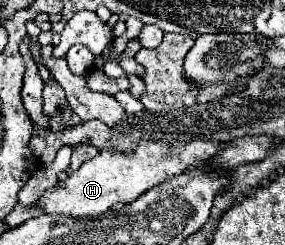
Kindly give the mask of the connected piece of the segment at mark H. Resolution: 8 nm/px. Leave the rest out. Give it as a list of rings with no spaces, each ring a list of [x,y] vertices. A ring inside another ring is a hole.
[[[141,142],[133,154],[117,154],[111,150],[101,150],[93,160],[87,160],[77,172],[67,176],[67,182],[57,182],[53,190],[47,190],[33,206],[41,208],[45,214],[59,214],[69,218],[97,218],[111,210],[113,204],[129,204],[139,198],[149,188],[161,184],[167,178],[173,178],[193,166],[199,166],[213,154],[219,154],[221,148],[217,142],[187,142],[167,146],[163,142]]]

